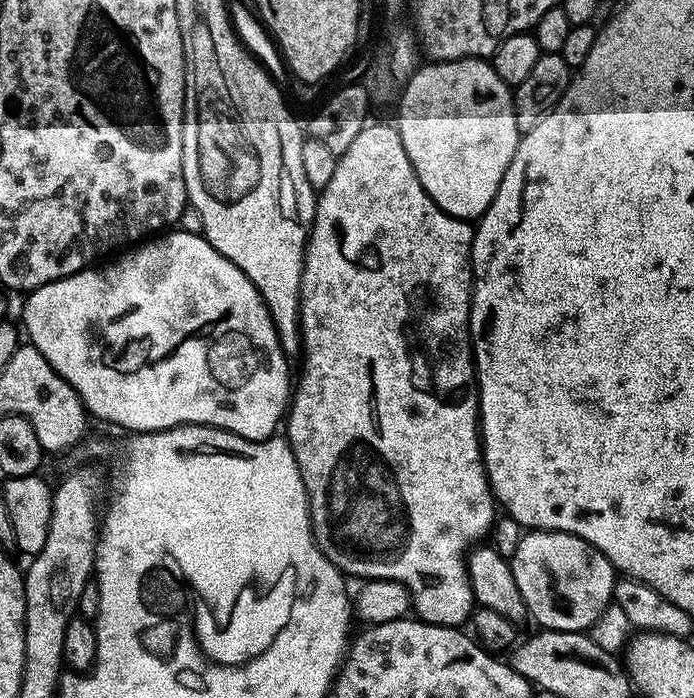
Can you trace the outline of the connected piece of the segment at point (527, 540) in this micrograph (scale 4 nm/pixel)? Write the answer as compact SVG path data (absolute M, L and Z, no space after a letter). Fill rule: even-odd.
M528 530L510 556L514 582L522 590L528 616L549 632L587 633L596 619L613 603L618 573L593 544L569 532Z

